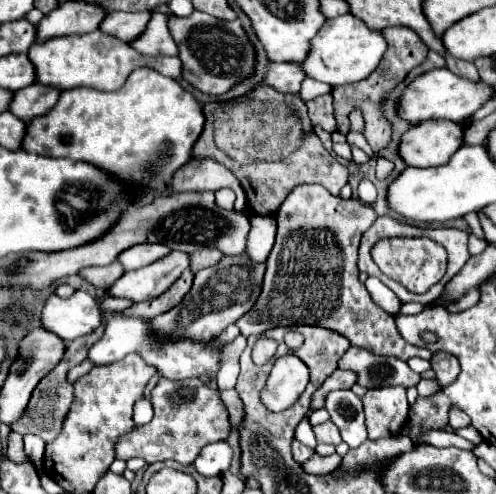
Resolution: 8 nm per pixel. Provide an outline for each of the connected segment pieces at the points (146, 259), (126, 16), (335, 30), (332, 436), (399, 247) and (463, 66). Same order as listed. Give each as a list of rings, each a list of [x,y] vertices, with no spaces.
[[[136,244],[124,252],[120,252],[118,262],[124,266],[124,270],[136,270],[146,264],[152,264],[160,256],[166,256],[170,252],[164,244]]]
[[[110,12],[100,22],[100,32],[116,36],[118,40],[130,42],[134,40],[148,24],[150,14],[148,12]]]
[[[352,14],[330,18],[322,24],[320,32],[312,38],[308,56],[302,62],[304,74],[318,82],[330,84],[330,88],[354,84],[366,78],[382,60],[386,52],[386,42],[376,30],[368,30],[366,24]]]
[[[324,422],[320,426],[314,426],[314,434],[316,434],[316,440],[322,442],[322,444],[334,444],[334,446],[338,446],[342,442],[340,432],[338,432],[338,428],[332,422]]]
[[[386,238],[373,246],[371,254],[383,274],[402,282],[408,290],[417,294],[434,286],[446,272],[446,250],[430,238]]]
[[[448,58],[448,70],[452,70],[456,76],[462,76],[466,80],[474,80],[474,82],[480,82],[480,76],[478,76],[478,70],[472,62],[460,62],[460,60],[452,60]]]

